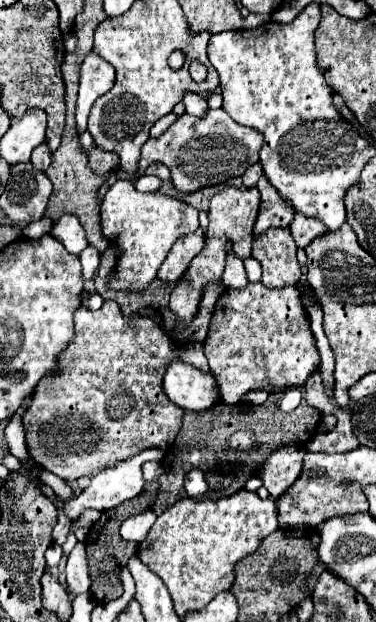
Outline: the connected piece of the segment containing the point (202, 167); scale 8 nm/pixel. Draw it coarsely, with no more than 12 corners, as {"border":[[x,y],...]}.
{"border":[[224,109],[188,113],[142,147],[182,193],[258,163],[262,133]]}

